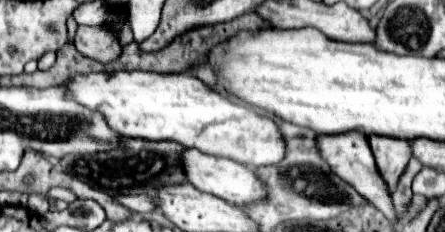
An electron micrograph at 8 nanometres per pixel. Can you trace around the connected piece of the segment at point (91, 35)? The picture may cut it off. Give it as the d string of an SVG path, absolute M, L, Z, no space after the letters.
M78 26L76 50L82 56L102 64L114 62L122 54L118 36L110 28L104 28L104 26Z

